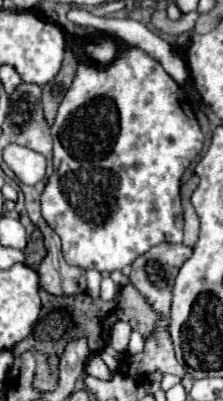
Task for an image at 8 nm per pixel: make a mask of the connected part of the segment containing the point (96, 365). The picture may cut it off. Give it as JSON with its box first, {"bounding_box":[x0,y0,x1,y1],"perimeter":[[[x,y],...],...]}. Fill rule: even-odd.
{"bounding_box":[85,358,113,380],"perimeter":[[[91,358],[85,370],[87,370],[87,374],[89,374],[89,376],[101,378],[101,380],[109,380],[109,378],[113,376],[111,372],[107,372],[107,366],[105,366],[105,364],[103,364],[103,360],[99,360],[99,358]]]}

